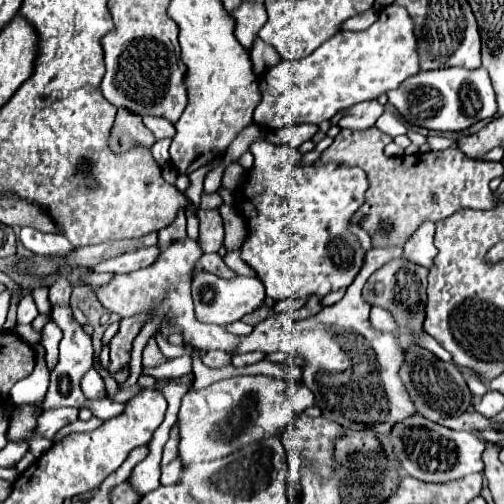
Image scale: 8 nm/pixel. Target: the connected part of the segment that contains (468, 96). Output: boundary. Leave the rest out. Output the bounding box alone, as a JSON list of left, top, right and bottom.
[387,67,497,131]

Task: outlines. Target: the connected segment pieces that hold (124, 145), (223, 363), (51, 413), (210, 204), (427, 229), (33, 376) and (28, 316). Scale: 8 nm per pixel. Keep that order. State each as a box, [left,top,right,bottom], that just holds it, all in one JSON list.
[[111,109,155,153],[201,351,231,369],[35,407,79,439],[199,193,223,209],[403,221,439,269],[11,346,49,405],[17,295,39,324]]

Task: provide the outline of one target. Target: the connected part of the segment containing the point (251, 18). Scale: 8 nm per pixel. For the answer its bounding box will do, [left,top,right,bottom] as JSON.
[233,1,267,49]

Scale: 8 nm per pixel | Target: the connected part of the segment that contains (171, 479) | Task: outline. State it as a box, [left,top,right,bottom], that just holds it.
[161,459,181,485]

